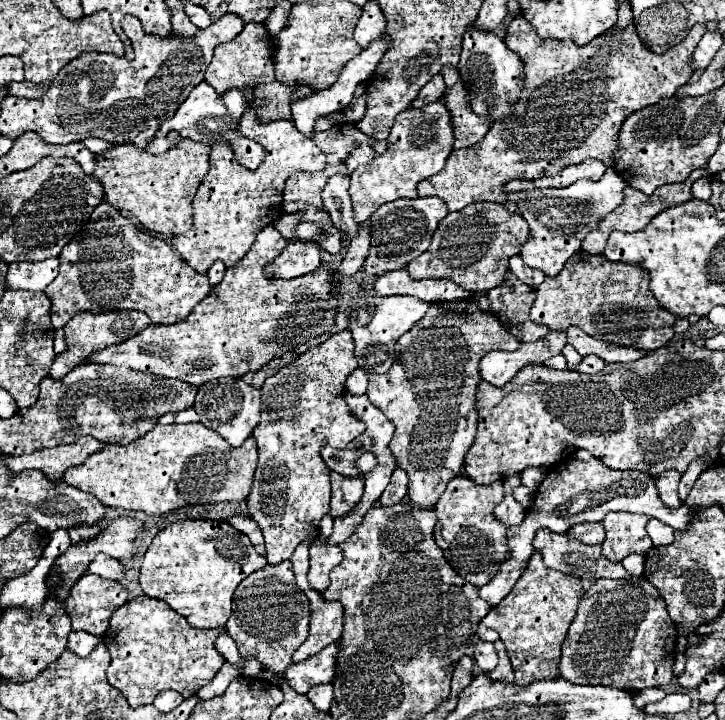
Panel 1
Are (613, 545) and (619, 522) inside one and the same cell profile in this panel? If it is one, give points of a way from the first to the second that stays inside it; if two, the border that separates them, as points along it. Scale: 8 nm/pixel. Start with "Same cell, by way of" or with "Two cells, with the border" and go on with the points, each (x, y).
Same cell, by way of (625, 543)

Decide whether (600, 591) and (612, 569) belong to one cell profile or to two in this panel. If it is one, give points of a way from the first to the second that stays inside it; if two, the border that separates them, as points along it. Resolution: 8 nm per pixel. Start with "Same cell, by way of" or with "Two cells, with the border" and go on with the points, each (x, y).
Two cells, with the border (592, 583), (603, 578), (615, 580), (628, 578), (637, 583), (648, 595), (661, 598)

